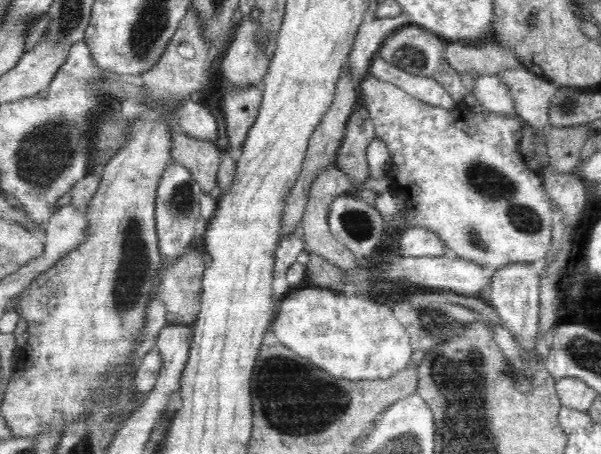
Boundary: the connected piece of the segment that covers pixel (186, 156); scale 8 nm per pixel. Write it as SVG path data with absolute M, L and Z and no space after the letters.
M185 133L173 134L173 151L171 163L180 163L189 169L193 180L205 194L222 196L217 192L217 175L220 169L222 152L211 141L195 139Z

